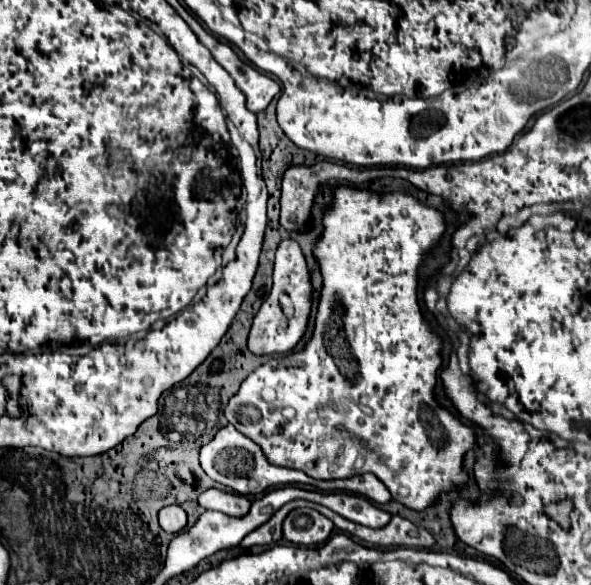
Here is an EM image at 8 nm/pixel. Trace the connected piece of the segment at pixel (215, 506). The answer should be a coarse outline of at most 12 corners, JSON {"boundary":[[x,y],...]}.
{"boundary":[[207,489],[199,505],[225,515],[243,517],[251,509],[245,495]]}

